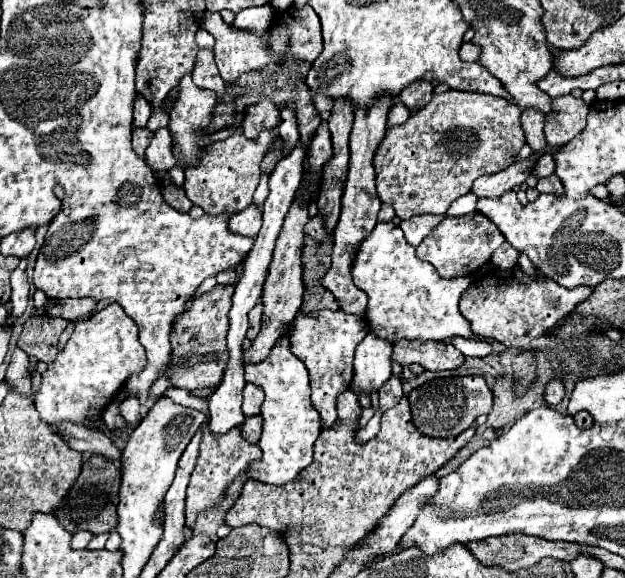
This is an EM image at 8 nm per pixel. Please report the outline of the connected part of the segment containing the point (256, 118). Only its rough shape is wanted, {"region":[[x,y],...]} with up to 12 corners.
{"region":[[270,98],[246,108],[246,138],[280,124],[278,106]]}

